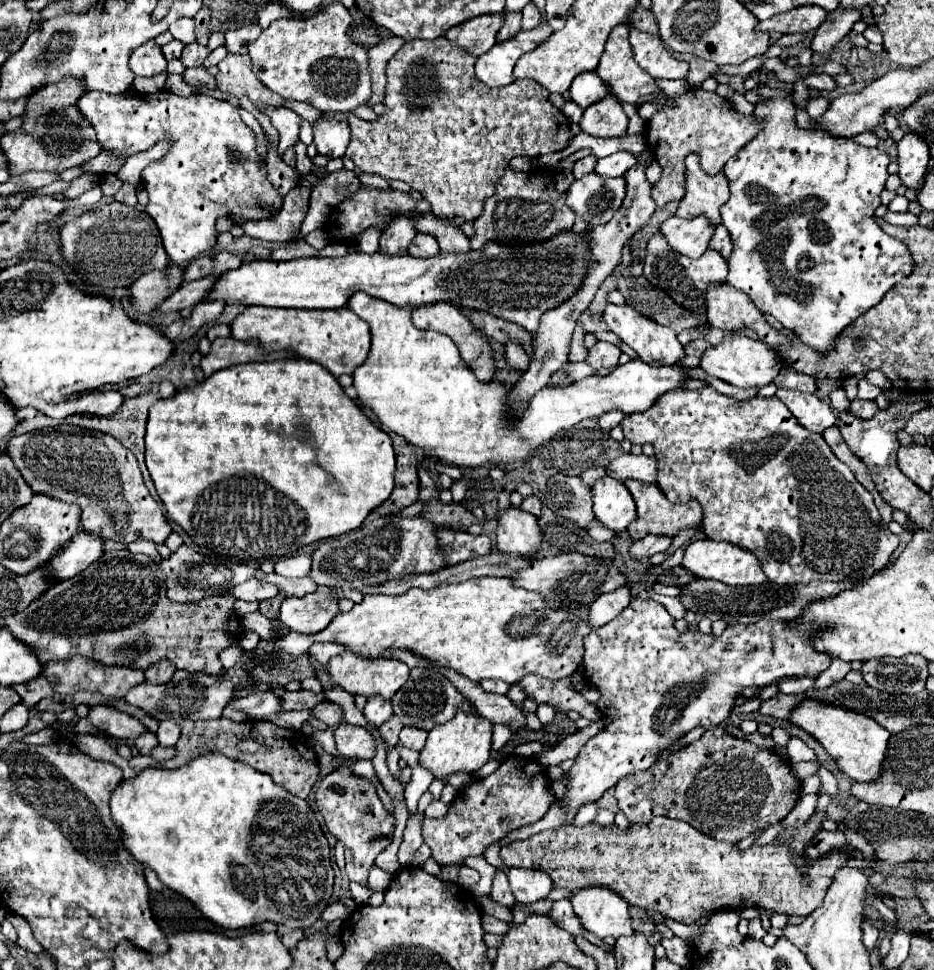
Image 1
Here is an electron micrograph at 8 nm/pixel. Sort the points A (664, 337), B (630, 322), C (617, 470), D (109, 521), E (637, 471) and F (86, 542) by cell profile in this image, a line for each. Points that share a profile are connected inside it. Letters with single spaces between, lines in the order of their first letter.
A B
C E
D
F

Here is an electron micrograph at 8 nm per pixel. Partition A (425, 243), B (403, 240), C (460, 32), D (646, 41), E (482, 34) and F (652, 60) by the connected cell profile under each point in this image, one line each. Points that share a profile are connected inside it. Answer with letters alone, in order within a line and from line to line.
A
B
C E
D F

